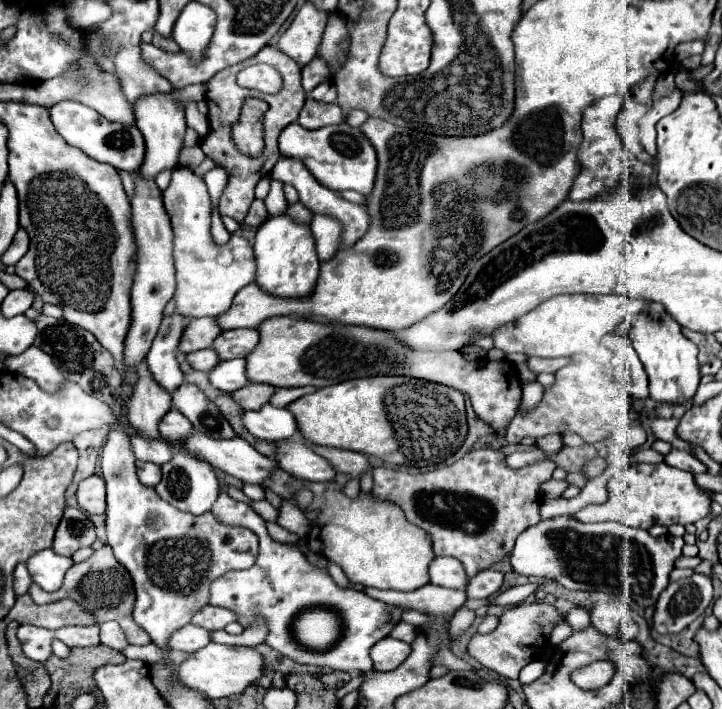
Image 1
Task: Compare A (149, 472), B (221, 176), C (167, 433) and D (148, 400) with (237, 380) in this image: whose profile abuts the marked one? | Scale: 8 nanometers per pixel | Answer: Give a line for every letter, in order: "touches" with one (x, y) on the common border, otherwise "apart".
A: apart
B: apart
C: apart
D: apart

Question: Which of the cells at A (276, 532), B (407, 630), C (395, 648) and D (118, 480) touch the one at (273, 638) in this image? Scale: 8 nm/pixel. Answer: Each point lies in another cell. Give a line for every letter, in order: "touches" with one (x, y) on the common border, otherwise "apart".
A: touches (274, 539)
B: touches (393, 626)
C: touches (371, 648)
D: touches (240, 569)

